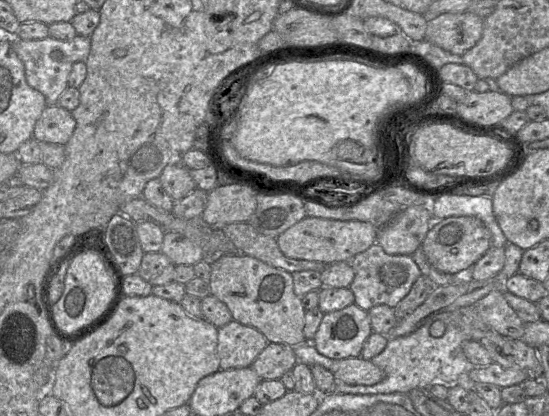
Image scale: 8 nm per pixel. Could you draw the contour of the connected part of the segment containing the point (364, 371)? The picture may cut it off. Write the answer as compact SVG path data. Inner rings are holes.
M350 357L338 360L338 369L334 376L337 382L370 386L381 382L385 378L385 373L370 360Z

